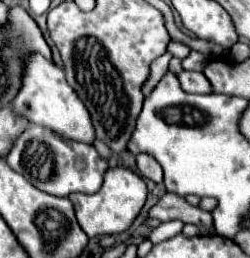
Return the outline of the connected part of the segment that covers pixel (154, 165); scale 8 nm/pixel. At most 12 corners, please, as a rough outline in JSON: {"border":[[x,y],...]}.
{"border":[[137,155],[137,167],[143,177],[163,175],[157,159],[145,155]]}

